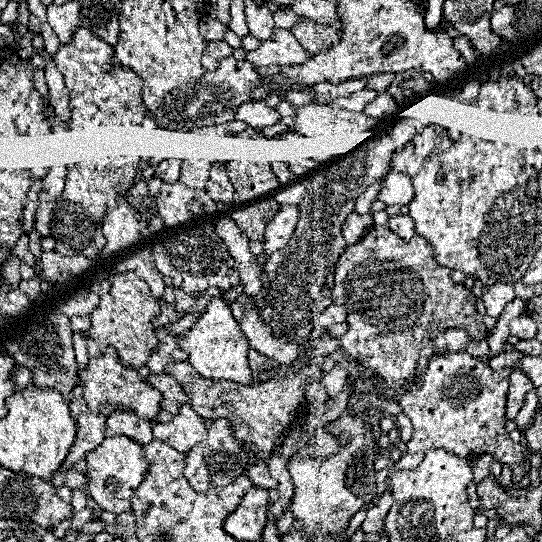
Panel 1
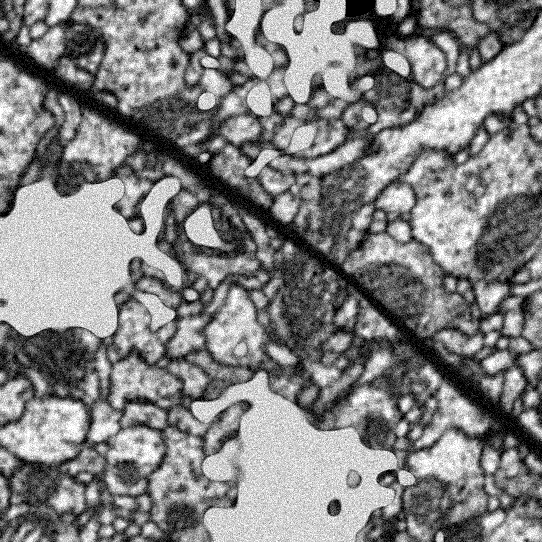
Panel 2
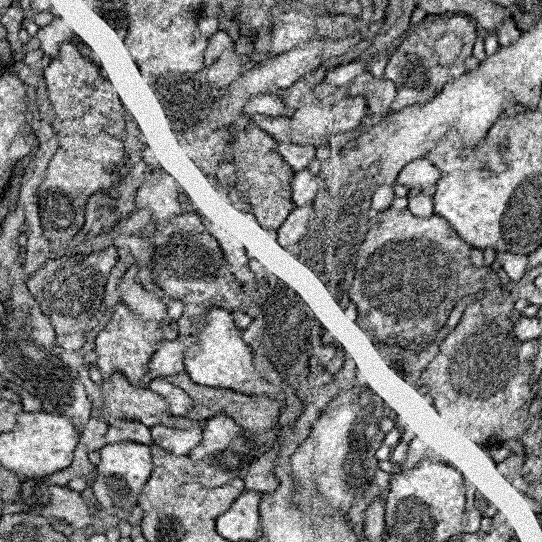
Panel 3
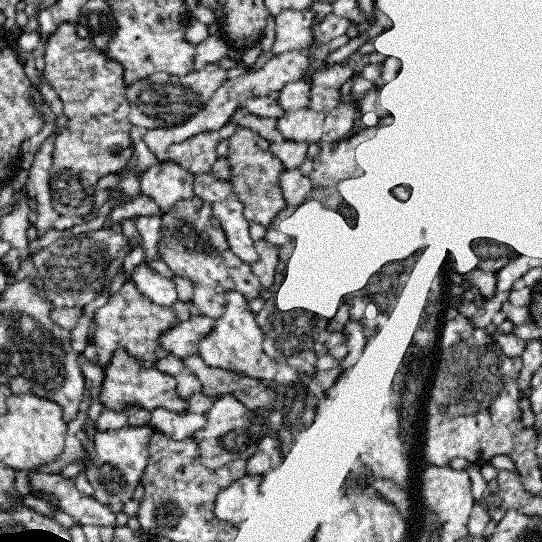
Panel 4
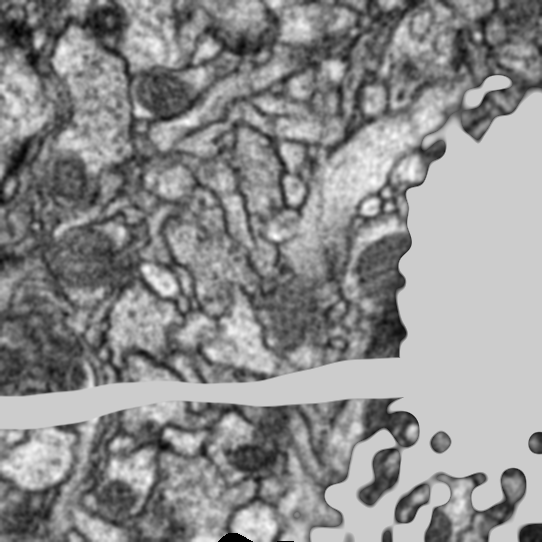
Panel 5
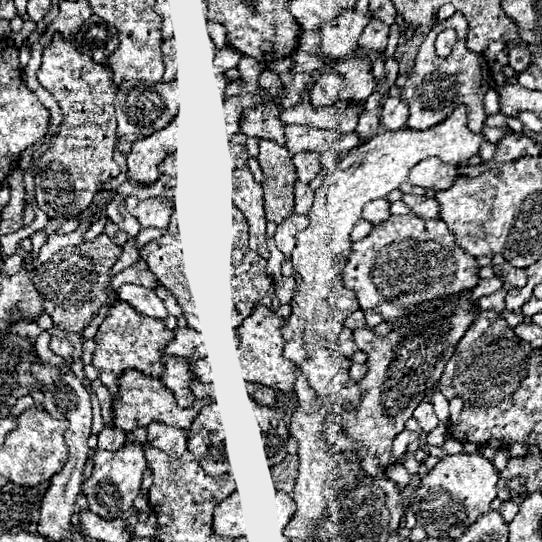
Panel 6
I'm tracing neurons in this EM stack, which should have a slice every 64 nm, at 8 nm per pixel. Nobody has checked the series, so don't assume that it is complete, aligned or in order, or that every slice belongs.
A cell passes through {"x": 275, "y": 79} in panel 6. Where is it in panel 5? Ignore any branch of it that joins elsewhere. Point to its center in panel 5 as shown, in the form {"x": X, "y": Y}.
{"x": 248, "y": 63}

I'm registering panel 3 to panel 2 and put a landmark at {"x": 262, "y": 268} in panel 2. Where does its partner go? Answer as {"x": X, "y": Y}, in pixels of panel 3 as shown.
{"x": 242, "y": 289}

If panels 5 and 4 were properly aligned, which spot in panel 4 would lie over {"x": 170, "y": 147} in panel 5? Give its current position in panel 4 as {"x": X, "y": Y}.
{"x": 168, "y": 156}

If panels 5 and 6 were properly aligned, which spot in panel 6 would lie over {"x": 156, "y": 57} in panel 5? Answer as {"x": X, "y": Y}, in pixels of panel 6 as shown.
{"x": 142, "y": 69}

